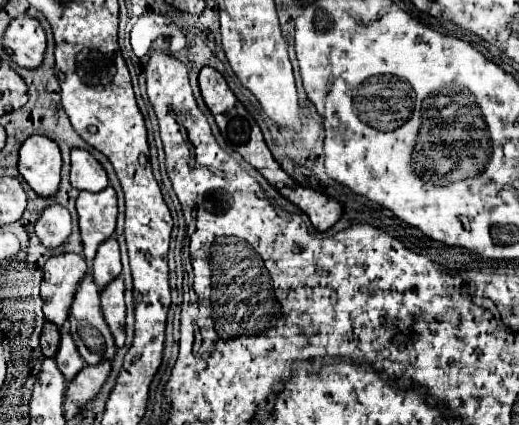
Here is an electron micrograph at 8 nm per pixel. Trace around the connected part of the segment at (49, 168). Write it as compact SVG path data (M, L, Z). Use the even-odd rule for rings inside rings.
M31 136L19 150L19 172L39 196L53 196L59 188L61 152L47 136Z

